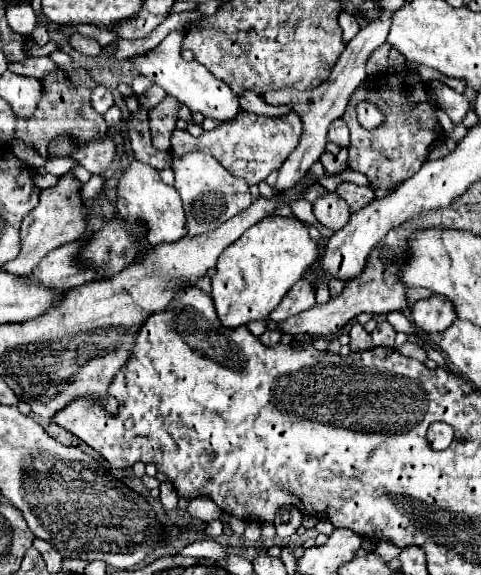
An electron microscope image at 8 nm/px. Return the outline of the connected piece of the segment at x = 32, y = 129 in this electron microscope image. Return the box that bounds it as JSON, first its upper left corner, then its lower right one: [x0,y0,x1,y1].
[16,62,108,156]

